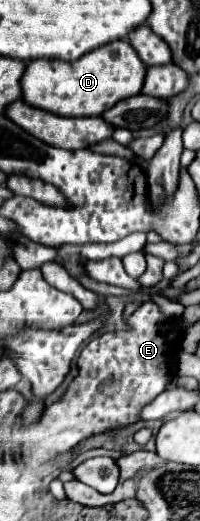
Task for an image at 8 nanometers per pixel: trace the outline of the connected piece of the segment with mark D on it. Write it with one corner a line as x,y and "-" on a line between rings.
121,39
121,43
89,51
89,55
73,63
53,63
53,59
27,61
25,75
21,77
21,93
25,103
61,117
99,117
101,111
107,111
117,101
141,93
143,79
145,65
131,43

